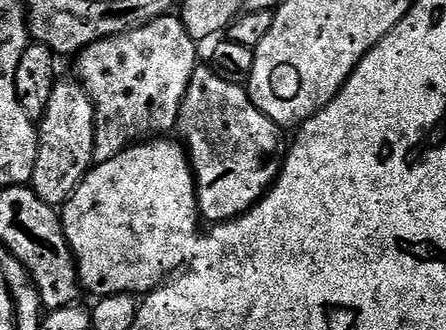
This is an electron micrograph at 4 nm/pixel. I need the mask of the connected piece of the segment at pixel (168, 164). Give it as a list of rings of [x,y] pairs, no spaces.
[[[155,137],[150,141],[140,141],[133,147],[125,148],[121,153],[117,153],[117,157],[113,157],[113,161],[95,163],[62,208],[61,218],[63,220],[63,236],[71,246],[71,252],[75,254],[75,265],[79,269],[79,282],[86,290],[88,287],[95,297],[125,294],[143,297],[154,291],[168,277],[174,276],[180,269],[186,268],[192,262],[191,254],[199,247],[201,216],[195,192],[195,174],[191,171],[191,160],[188,159],[182,142],[175,140],[174,143],[171,137]]]

